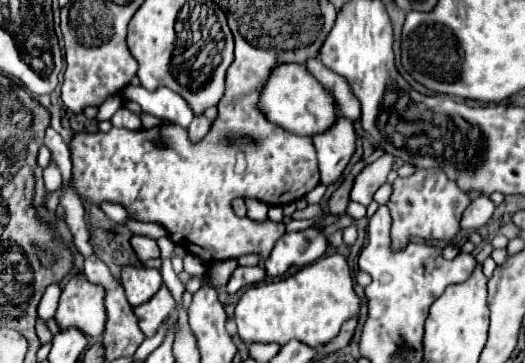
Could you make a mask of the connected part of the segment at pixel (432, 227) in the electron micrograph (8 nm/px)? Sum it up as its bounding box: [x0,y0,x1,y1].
[388,169,470,251]

